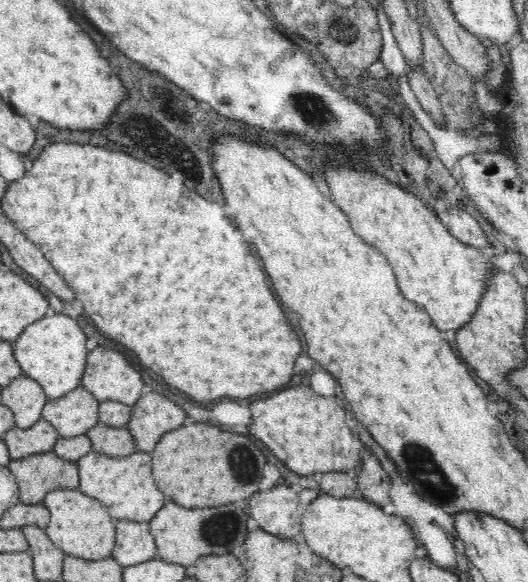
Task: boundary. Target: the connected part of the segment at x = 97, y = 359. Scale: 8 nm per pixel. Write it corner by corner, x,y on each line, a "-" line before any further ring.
98,345
88,353
85,372
82,374
80,382
81,386
96,397
96,400
99,402
118,401
131,407
136,404
136,400
140,400
142,388
145,385
142,374
120,352

